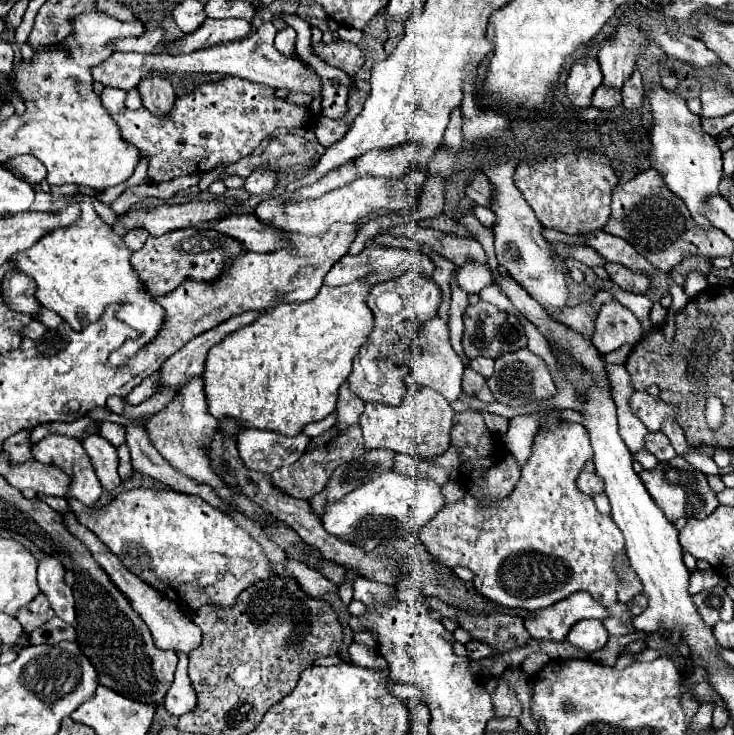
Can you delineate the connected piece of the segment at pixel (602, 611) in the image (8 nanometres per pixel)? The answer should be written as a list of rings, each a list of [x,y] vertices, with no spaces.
[[[583,591],[548,606],[548,610],[536,610],[534,618],[524,620],[528,634],[536,640],[564,640],[570,628],[582,619],[601,619],[608,616],[607,609]]]

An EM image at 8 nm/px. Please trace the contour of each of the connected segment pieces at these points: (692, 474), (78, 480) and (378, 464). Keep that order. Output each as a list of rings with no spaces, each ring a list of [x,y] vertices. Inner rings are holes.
[[[682,456],[672,458],[670,462],[660,462],[654,470],[642,470],[640,478],[654,498],[654,502],[664,510],[668,520],[678,520],[678,518],[706,518],[718,508],[718,498],[716,492],[708,486],[708,480],[702,472],[698,472],[694,466],[690,466]]]
[[[42,438],[40,442],[32,444],[32,456],[38,462],[52,462],[64,468],[66,474],[72,478],[70,492],[66,496],[80,500],[86,506],[94,506],[94,502],[102,494],[100,480],[92,470],[92,462],[82,448],[80,440],[76,438]]]
[[[368,450],[364,456],[338,466],[332,472],[332,478],[328,480],[328,486],[320,494],[310,498],[312,512],[320,518],[320,514],[324,514],[328,504],[338,502],[342,496],[356,490],[360,484],[368,482],[380,472],[390,470],[392,466],[394,466],[392,450]]]

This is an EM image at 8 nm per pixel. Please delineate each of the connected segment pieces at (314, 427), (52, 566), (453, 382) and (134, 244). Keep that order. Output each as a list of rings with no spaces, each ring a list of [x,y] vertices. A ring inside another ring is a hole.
[[[336,413],[329,414],[326,418],[319,422],[307,424],[303,428],[303,433],[309,437],[317,437],[322,435],[325,431],[329,430],[336,423]]]
[[[48,554],[40,560],[38,566],[38,586],[48,596],[56,616],[60,616],[64,622],[74,622],[74,596],[70,586],[64,582],[64,566],[60,558],[54,554]]]
[[[438,316],[430,322],[422,324],[422,334],[416,340],[418,350],[408,358],[408,364],[412,368],[412,374],[420,386],[428,386],[436,392],[440,392],[448,402],[454,402],[462,394],[462,372],[464,364],[460,356],[452,350],[450,340],[448,340],[448,324],[440,320]]]
[[[134,228],[134,230],[130,230],[130,234],[124,236],[124,242],[130,250],[138,250],[144,246],[146,238],[148,238],[148,232],[144,228]]]

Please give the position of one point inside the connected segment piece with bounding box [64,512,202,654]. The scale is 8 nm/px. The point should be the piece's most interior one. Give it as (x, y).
(171, 630)

